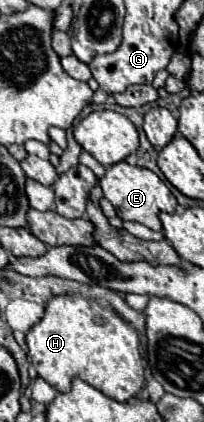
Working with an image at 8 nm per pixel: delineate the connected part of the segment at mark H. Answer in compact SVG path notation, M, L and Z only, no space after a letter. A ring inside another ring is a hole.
M78 294L54 296L46 304L44 318L26 332L26 342L28 342L28 356L36 374L42 380L46 380L50 386L54 386L58 392L68 392L72 378L80 378L88 382L90 386L94 386L96 390L100 390L102 394L118 402L128 402L130 398L142 392L144 368L142 368L142 358L140 358L138 334L112 308L102 308L98 304L92 304L90 300ZM98 318L102 318L104 324L98 324L96 322Z

